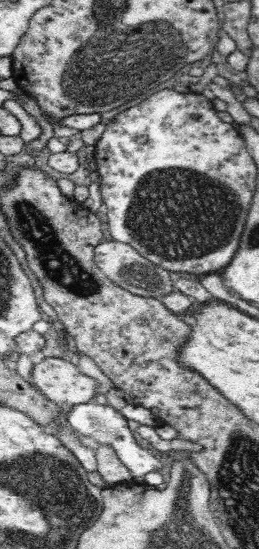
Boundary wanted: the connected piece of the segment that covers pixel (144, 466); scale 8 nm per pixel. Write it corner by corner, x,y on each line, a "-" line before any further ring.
92,403
81,404
72,407
71,411
66,413
67,426
74,430
80,436
87,438
90,443
110,444
114,452
118,454
120,462
130,471
133,479
144,477
152,471
158,472
164,465
158,457
154,456
150,450
143,449
138,436
128,428
128,422
120,412
115,411
109,404
92,405

